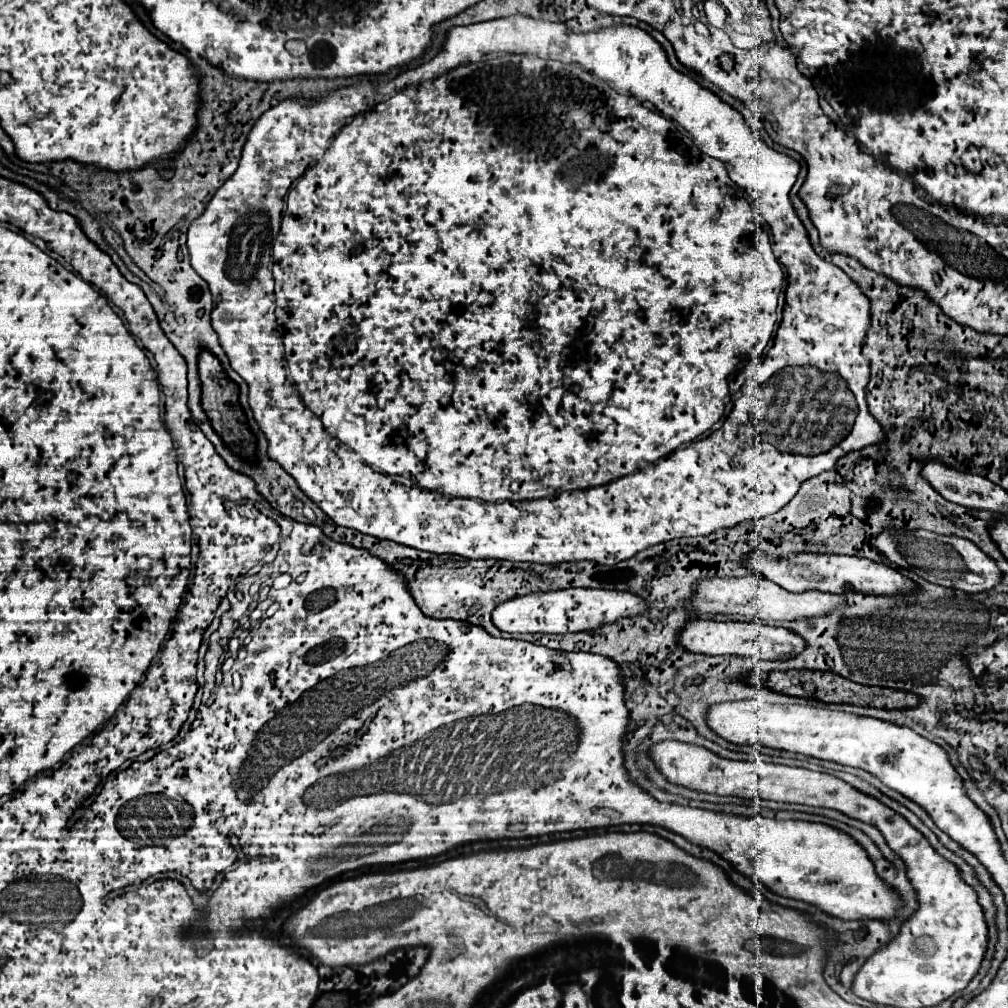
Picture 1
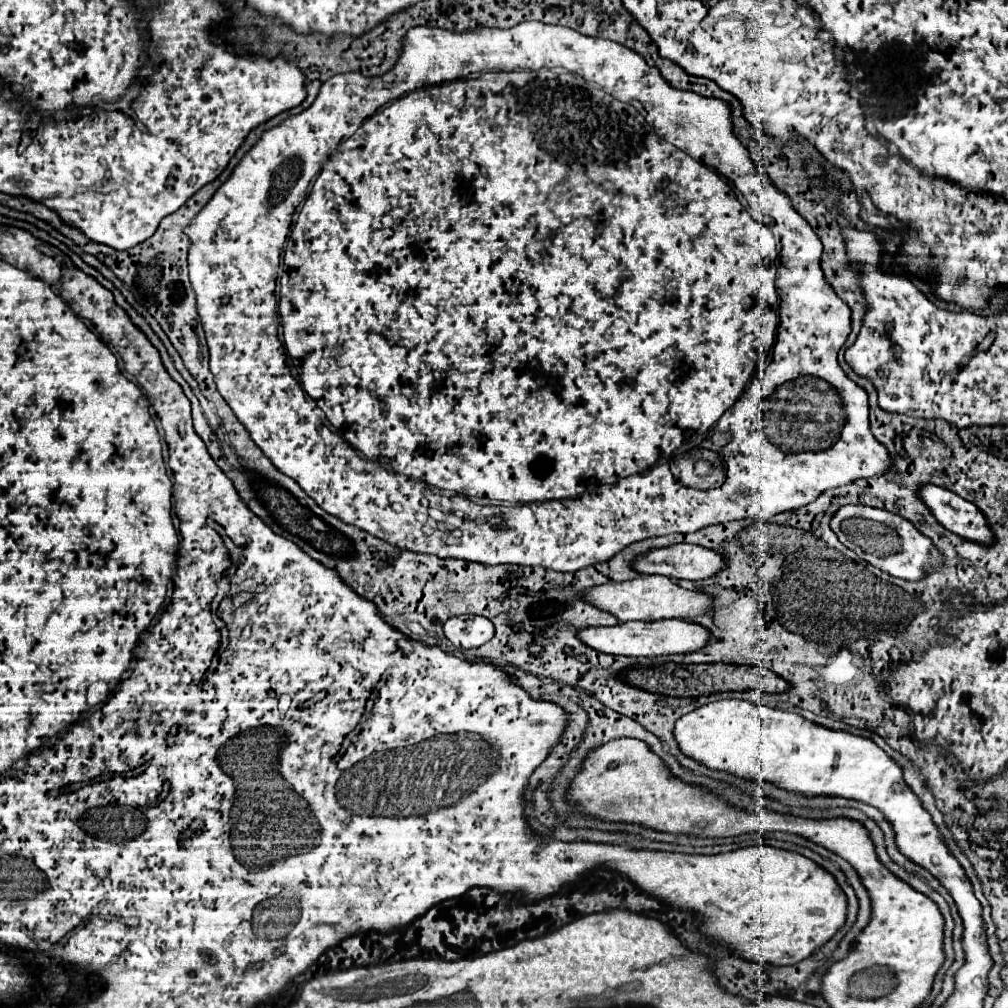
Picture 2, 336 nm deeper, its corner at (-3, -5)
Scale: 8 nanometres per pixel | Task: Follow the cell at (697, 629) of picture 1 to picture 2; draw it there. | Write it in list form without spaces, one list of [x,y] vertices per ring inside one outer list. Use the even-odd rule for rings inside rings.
[[[659,619],[659,621],[649,621],[649,623],[643,623],[643,621],[617,623],[613,627],[587,627],[587,629],[577,631],[577,639],[583,645],[601,653],[609,653],[609,655],[657,657],[657,655],[699,651],[709,641],[709,631],[697,623],[687,623],[683,619]]]

